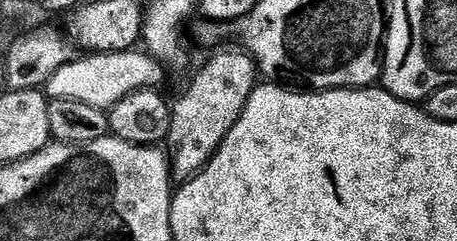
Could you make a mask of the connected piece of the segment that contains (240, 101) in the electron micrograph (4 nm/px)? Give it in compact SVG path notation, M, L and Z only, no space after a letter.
M241 47L219 48L211 52L202 70L190 81L182 98L173 102L170 111L170 130L165 139L172 154L172 173L175 178L189 179L201 171L216 155L228 131L236 127L248 99L260 81L258 65Z

